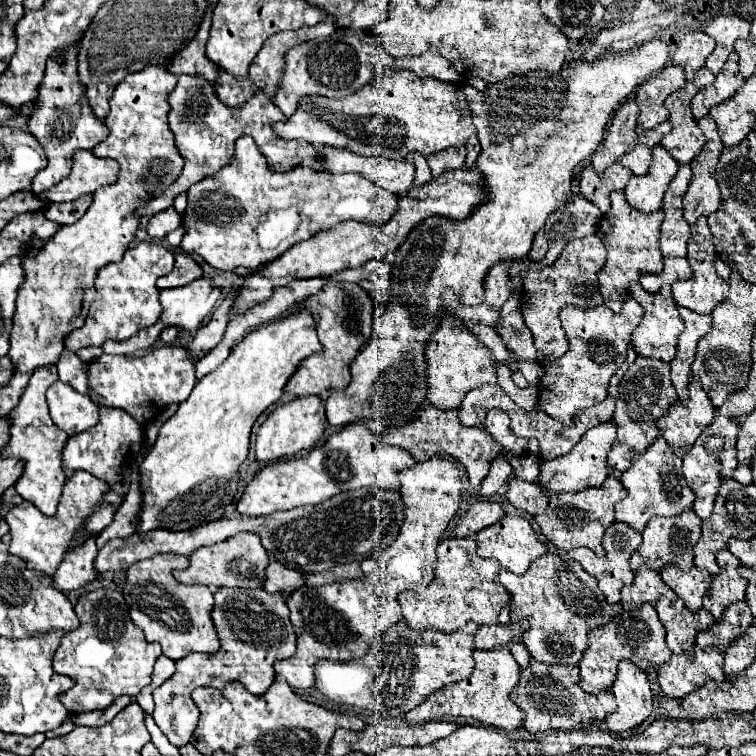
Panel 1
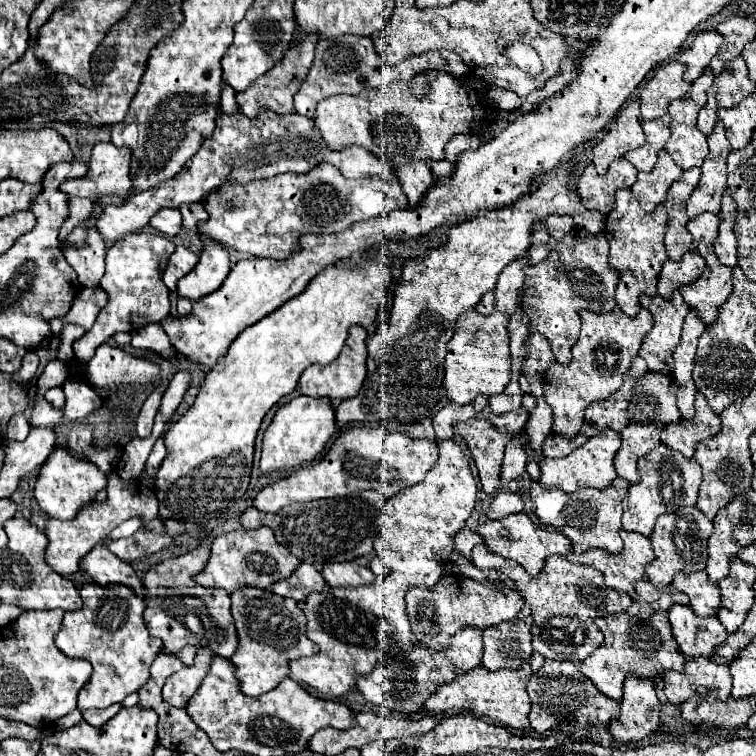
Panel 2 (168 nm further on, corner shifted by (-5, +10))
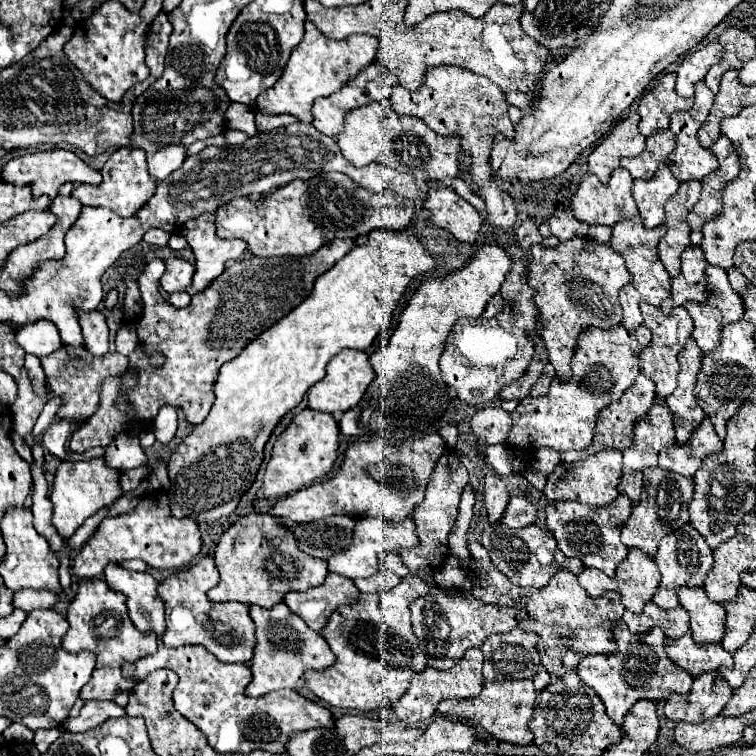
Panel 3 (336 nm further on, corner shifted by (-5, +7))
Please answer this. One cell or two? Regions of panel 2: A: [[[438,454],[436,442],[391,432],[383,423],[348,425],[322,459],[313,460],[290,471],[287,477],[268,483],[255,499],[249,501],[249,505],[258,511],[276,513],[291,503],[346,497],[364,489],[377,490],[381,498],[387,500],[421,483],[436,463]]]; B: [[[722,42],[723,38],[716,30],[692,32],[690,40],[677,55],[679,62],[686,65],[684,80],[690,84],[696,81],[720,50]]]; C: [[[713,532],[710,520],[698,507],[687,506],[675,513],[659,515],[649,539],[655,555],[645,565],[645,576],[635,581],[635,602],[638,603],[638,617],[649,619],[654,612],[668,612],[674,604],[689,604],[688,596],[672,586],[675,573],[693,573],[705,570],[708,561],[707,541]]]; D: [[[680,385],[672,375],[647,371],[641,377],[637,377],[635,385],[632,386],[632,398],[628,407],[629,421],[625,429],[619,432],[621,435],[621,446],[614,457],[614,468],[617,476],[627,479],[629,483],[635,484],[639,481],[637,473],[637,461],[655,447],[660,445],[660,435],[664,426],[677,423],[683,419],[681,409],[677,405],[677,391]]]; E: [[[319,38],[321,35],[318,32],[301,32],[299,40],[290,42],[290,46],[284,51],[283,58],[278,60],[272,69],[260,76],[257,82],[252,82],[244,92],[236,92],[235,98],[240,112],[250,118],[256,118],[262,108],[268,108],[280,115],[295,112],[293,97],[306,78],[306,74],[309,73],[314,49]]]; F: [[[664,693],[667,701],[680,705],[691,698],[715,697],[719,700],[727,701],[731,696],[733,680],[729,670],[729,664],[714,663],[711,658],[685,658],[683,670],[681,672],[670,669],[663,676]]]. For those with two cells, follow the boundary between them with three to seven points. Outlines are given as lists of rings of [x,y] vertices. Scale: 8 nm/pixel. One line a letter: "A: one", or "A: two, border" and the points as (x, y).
A: one
B: one
C: two, border (644, 576), (656, 585), (670, 584)
D: one
E: one
F: one

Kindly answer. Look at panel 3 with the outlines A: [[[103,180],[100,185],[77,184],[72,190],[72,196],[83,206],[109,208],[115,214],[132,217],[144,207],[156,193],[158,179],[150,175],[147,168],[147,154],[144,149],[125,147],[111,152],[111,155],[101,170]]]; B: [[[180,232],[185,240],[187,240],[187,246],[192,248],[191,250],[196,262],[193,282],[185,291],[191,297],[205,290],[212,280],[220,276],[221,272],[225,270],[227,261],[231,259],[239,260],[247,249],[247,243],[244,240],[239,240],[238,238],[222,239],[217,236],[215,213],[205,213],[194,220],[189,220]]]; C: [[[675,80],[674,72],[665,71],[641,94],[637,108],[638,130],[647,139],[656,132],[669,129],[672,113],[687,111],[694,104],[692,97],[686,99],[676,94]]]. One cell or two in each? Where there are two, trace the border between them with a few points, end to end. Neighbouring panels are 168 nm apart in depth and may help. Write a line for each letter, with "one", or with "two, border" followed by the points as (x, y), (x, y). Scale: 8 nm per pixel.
A: one
B: one
C: one

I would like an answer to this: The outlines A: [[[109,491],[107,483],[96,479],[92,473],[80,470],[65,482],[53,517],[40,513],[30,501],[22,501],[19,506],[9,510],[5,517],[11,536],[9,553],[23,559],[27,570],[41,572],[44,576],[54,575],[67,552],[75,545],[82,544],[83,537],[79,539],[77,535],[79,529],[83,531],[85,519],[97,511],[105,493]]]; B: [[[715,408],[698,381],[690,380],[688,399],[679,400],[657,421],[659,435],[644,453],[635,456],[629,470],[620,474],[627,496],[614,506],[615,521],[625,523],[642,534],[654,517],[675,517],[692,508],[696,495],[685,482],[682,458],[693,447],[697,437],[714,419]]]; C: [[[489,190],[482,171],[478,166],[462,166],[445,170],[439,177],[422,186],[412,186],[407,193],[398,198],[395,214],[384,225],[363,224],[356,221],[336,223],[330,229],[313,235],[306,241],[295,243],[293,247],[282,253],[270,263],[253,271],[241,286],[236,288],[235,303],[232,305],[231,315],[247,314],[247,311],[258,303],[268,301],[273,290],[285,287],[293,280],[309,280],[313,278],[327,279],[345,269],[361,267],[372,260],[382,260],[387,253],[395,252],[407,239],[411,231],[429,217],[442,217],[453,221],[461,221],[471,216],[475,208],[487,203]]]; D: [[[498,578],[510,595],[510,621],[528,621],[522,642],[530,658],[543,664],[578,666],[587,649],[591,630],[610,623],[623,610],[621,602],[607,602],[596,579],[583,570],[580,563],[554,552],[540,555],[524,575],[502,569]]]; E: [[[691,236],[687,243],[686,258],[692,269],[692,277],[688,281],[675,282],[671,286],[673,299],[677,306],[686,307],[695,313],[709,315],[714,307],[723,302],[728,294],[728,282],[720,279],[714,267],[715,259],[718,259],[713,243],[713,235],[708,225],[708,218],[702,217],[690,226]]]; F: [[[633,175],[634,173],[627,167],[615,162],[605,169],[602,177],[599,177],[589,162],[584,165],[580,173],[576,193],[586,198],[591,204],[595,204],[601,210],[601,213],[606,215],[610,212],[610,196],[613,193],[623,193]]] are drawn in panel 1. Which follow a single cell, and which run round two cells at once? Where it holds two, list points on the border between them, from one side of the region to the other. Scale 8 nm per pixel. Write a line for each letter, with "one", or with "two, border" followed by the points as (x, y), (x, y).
A: one
B: two, border (660, 433), (667, 446), (681, 458)
C: one
D: one
E: one
F: one

